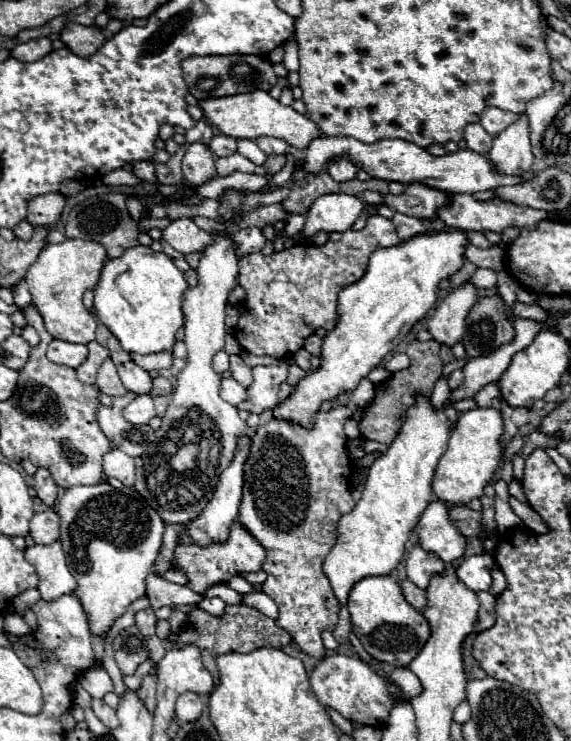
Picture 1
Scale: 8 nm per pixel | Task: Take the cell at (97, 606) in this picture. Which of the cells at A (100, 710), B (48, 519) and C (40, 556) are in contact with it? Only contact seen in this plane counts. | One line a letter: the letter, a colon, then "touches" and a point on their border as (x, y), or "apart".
A: apart
B: touches (59, 522)
C: touches (67, 565)

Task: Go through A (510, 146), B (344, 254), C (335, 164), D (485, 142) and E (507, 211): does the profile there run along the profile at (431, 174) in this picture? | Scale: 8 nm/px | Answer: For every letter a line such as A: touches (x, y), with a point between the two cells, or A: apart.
A: touches (503, 171)
B: apart
C: touches (343, 155)
D: touches (476, 151)
E: touches (463, 192)

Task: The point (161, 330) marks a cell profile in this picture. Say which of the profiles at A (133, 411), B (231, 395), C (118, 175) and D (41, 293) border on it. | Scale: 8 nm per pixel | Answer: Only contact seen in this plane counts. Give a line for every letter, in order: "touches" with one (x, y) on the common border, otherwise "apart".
A: apart
B: apart
C: apart
D: touches (100, 273)

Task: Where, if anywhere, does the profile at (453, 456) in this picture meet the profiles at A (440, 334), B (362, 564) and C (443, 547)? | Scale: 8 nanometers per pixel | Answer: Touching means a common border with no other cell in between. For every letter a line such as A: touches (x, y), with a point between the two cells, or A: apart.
A: apart
B: touches (438, 461)
C: touches (443, 501)

